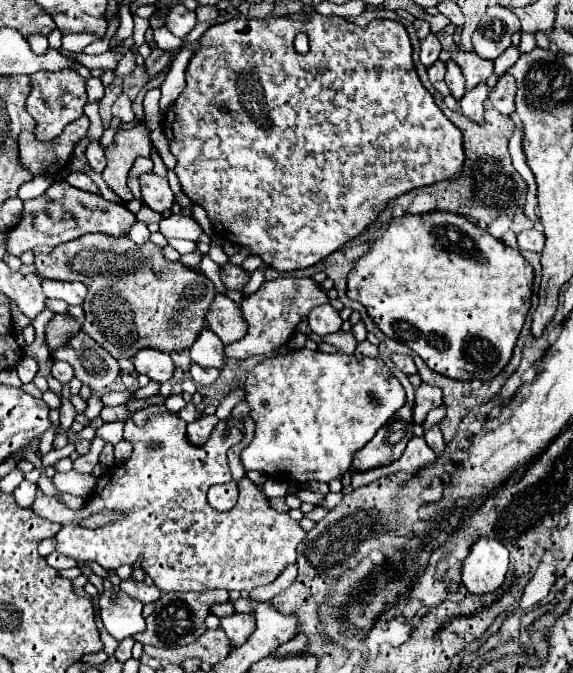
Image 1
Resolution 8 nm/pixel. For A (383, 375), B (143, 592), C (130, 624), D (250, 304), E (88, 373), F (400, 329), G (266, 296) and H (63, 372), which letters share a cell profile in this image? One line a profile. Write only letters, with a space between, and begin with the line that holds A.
A
B
C
D G
E
F
H

